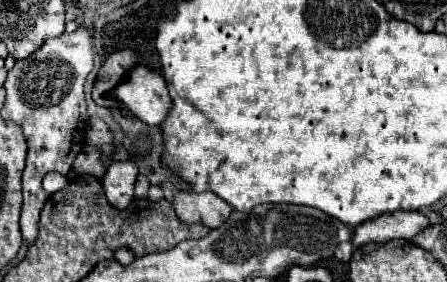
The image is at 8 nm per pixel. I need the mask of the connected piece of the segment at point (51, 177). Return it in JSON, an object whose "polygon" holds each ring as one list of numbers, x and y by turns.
{"polygon":[[49,173,49,175,45,175,45,179,43,179,43,189,47,191,47,193,57,193,57,191,61,191,65,185,69,183,69,177,67,175,61,175,61,173]]}

